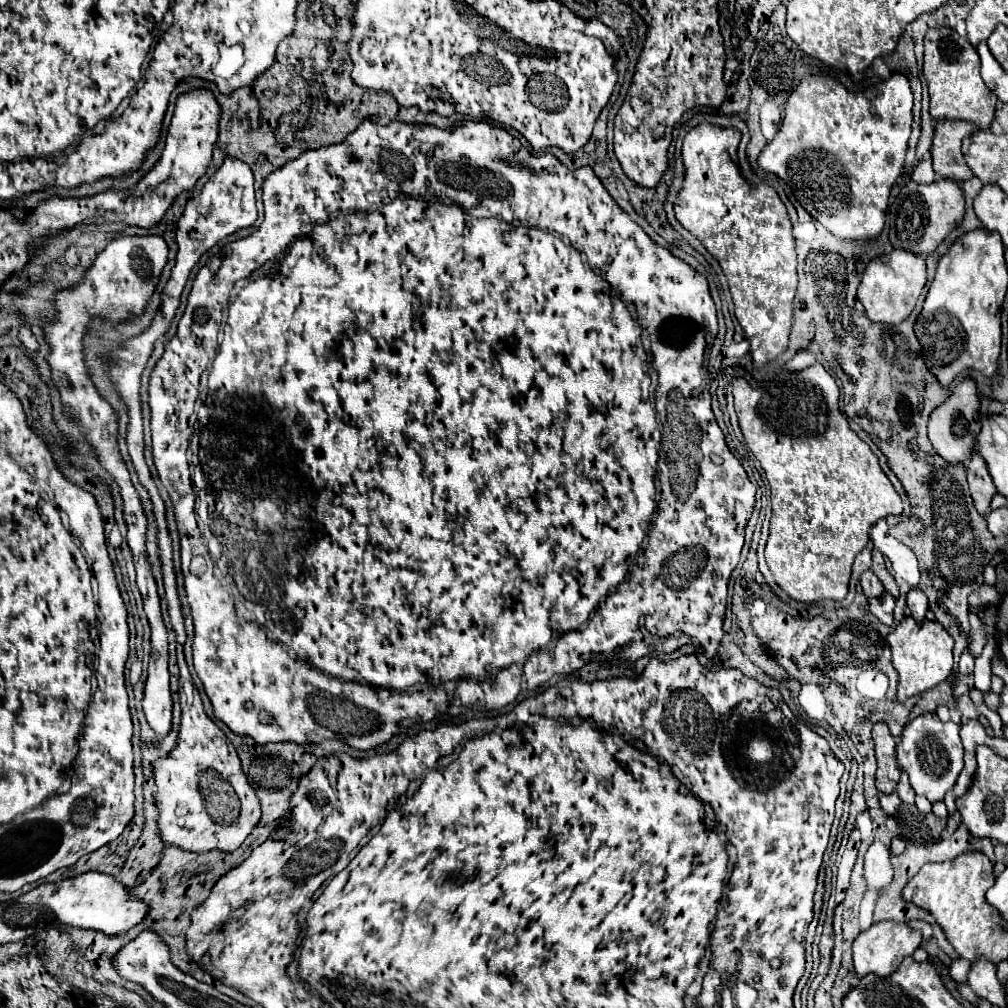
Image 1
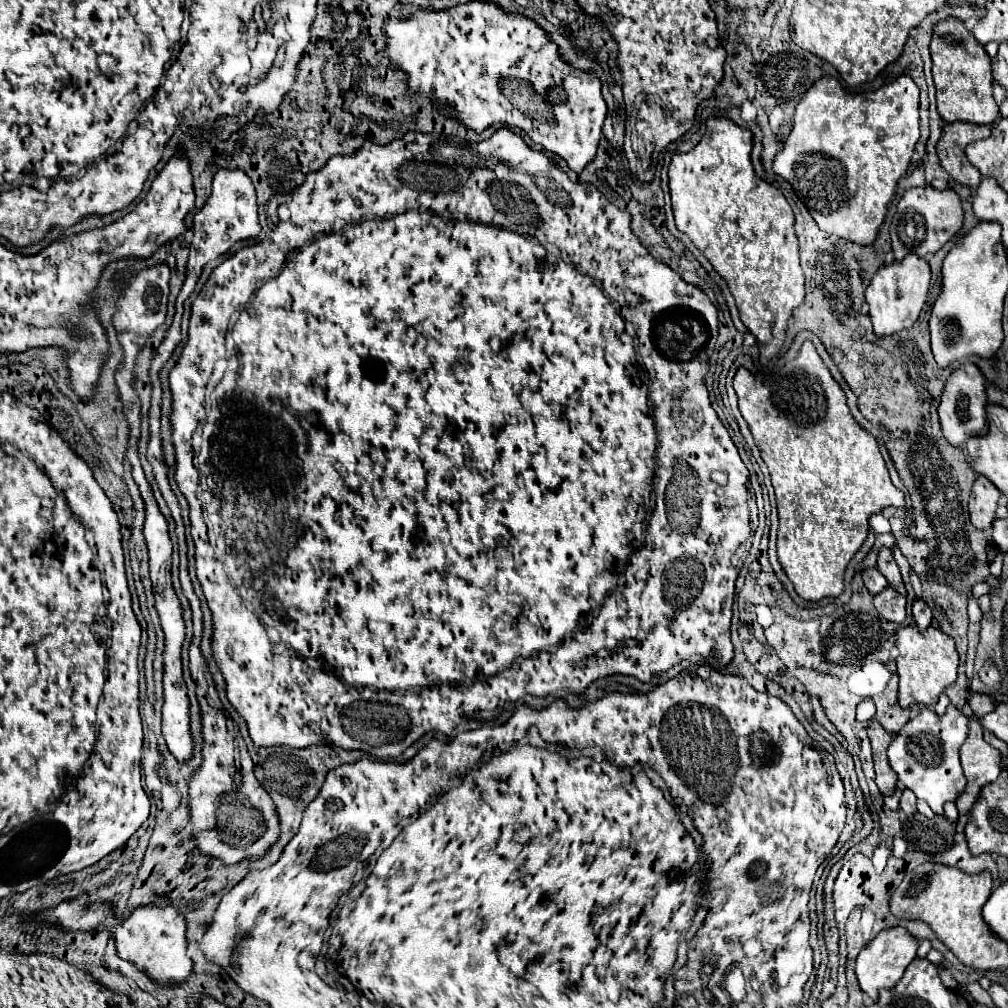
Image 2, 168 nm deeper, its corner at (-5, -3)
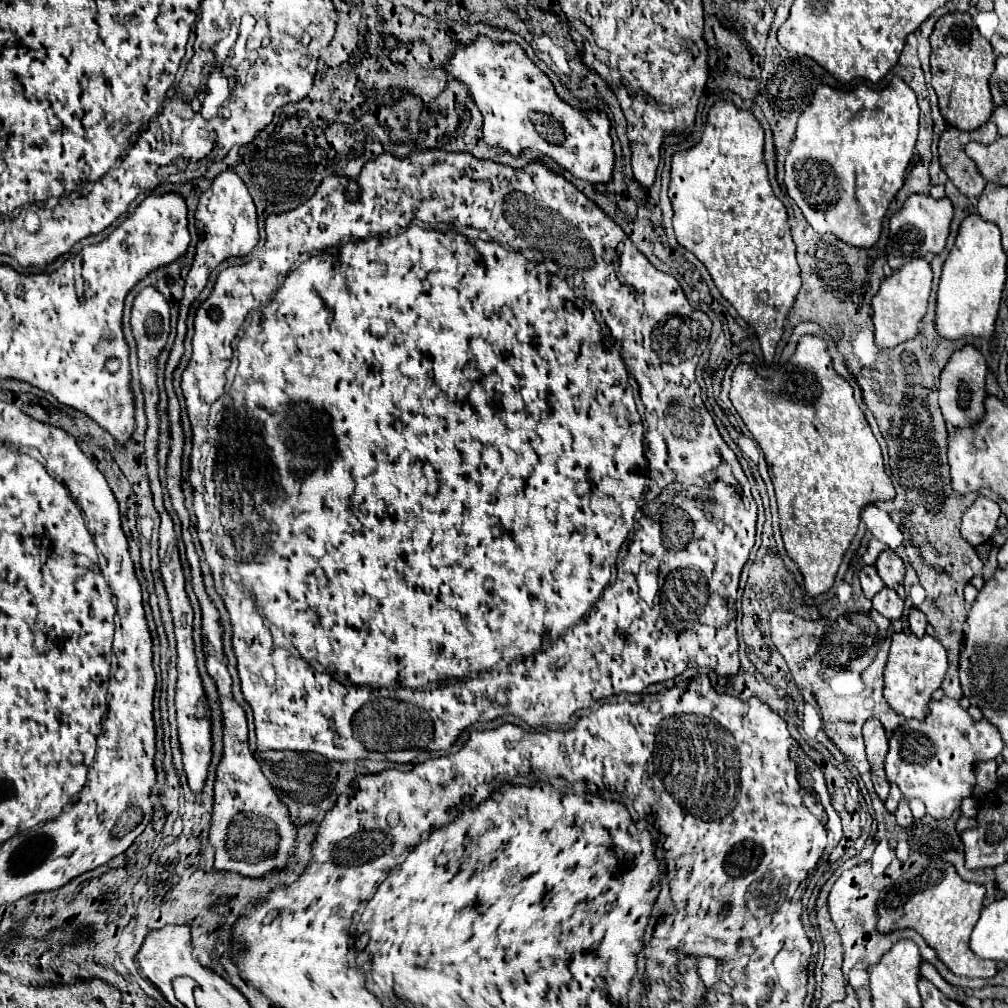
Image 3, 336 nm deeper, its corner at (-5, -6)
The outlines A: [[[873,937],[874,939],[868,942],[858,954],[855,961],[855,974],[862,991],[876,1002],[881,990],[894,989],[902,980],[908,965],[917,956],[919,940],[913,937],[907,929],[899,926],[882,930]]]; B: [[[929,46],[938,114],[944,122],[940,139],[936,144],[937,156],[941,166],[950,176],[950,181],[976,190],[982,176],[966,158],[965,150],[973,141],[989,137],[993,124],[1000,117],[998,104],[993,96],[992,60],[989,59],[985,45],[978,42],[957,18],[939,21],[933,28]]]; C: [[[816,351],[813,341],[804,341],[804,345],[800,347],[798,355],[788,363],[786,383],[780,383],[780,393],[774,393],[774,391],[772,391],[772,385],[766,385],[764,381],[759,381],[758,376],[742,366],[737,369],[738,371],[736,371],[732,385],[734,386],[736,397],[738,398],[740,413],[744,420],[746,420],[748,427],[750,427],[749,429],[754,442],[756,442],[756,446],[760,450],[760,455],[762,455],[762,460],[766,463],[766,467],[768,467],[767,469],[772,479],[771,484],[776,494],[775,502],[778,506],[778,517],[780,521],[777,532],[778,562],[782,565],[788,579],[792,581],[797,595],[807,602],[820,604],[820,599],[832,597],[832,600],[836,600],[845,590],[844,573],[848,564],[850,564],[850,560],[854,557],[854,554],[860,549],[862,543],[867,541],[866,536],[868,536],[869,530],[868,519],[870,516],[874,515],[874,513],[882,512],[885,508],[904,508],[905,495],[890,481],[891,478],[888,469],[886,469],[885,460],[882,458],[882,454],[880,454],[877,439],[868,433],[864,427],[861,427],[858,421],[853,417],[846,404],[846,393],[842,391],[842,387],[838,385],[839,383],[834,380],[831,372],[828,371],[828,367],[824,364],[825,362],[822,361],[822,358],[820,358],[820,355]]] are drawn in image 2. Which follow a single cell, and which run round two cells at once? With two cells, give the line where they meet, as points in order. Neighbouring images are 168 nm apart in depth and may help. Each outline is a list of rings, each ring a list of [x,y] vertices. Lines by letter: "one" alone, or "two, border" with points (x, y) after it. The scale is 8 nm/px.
A: one
B: two, border (944, 123), (946, 121), (964, 121), (975, 124), (992, 124)
C: one

